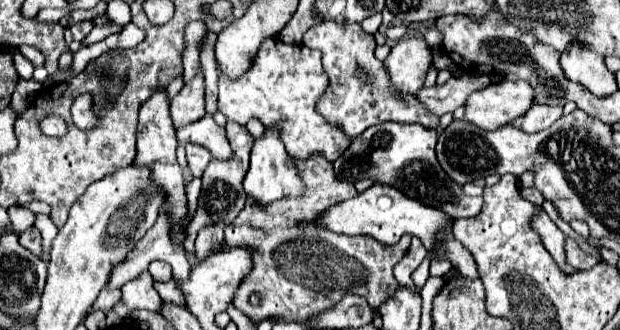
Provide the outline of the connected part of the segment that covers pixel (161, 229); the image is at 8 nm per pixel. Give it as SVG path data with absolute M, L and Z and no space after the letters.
M161 213L157 223L147 231L147 235L139 241L139 245L127 253L127 259L117 265L109 279L109 289L119 289L127 281L135 279L141 271L149 267L151 261L161 259L167 261L173 267L173 277L187 279L191 271L191 263L183 251L183 247L177 247L169 235L169 215Z

